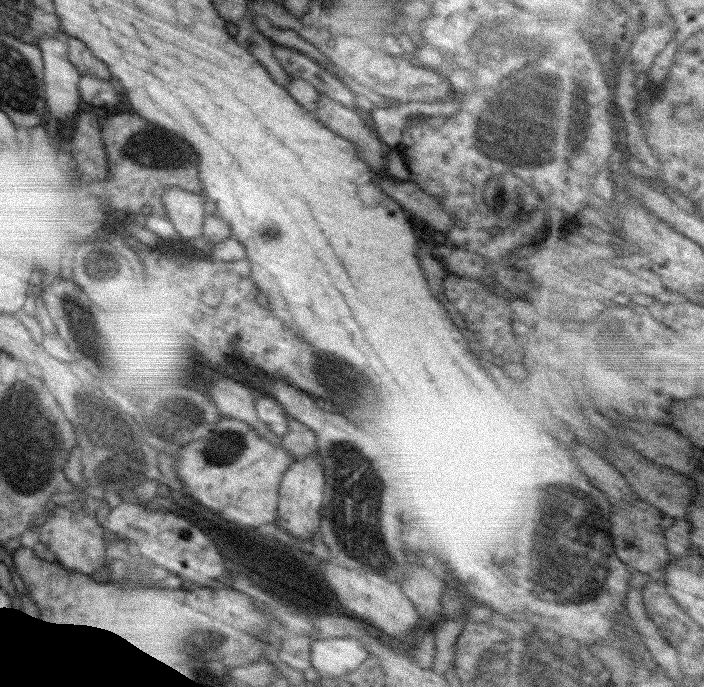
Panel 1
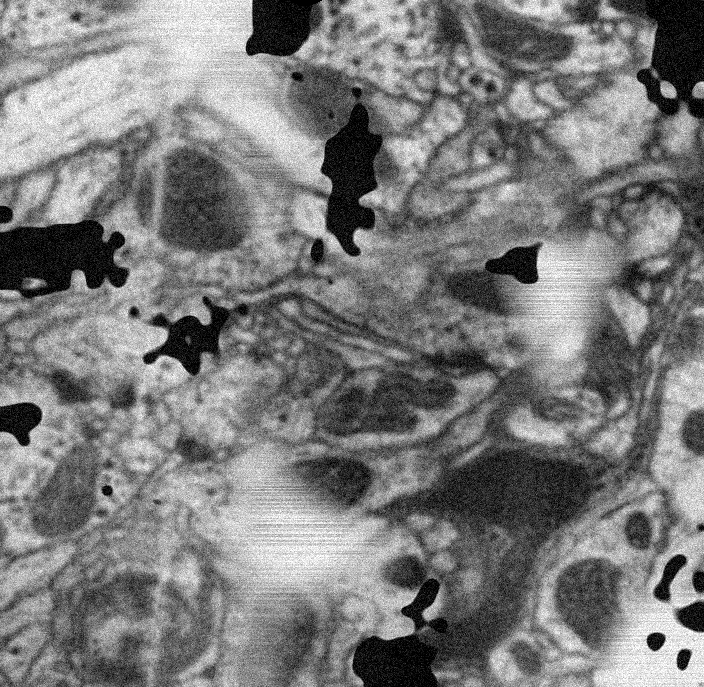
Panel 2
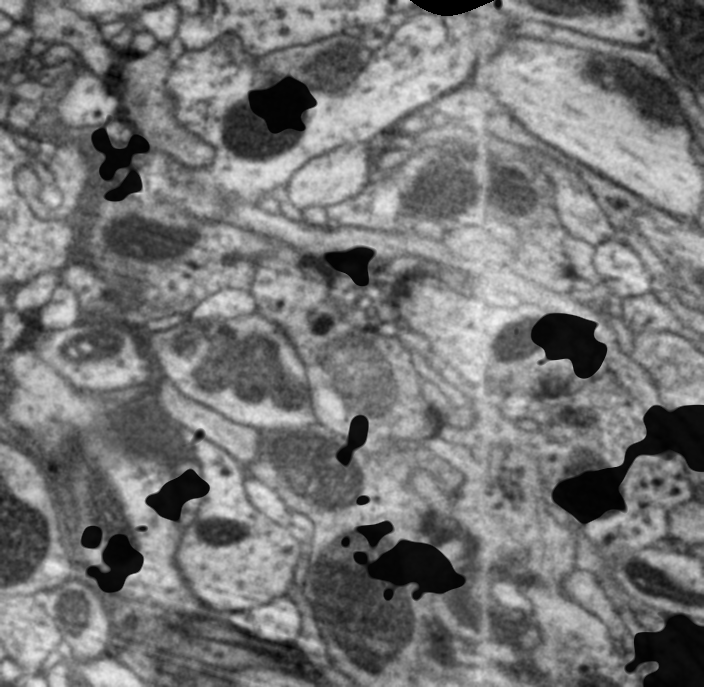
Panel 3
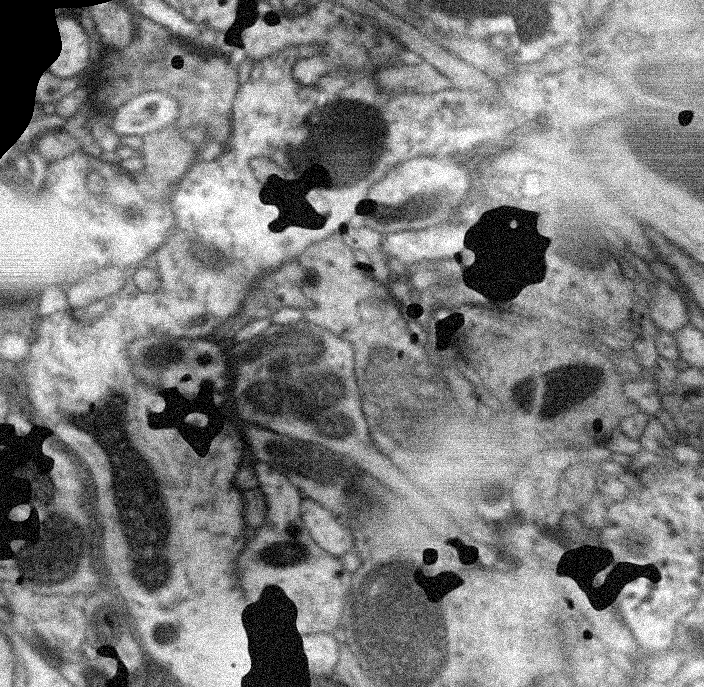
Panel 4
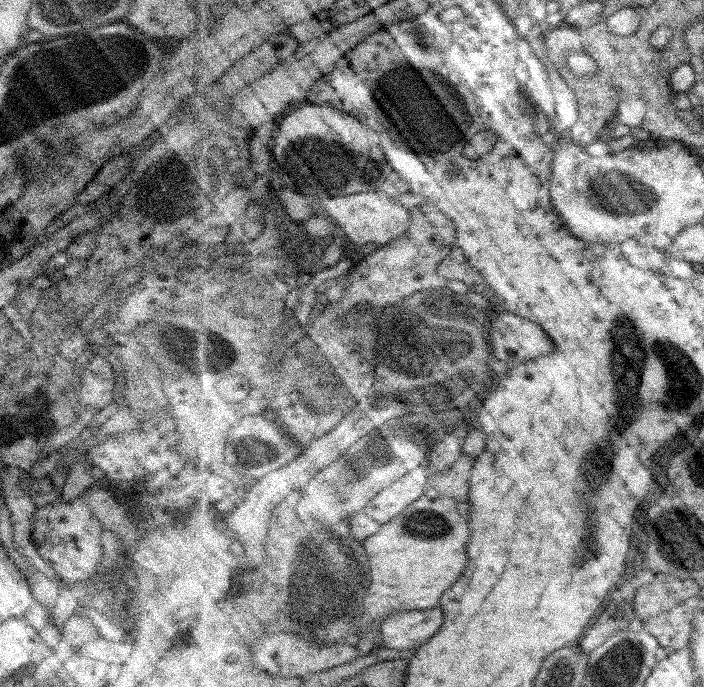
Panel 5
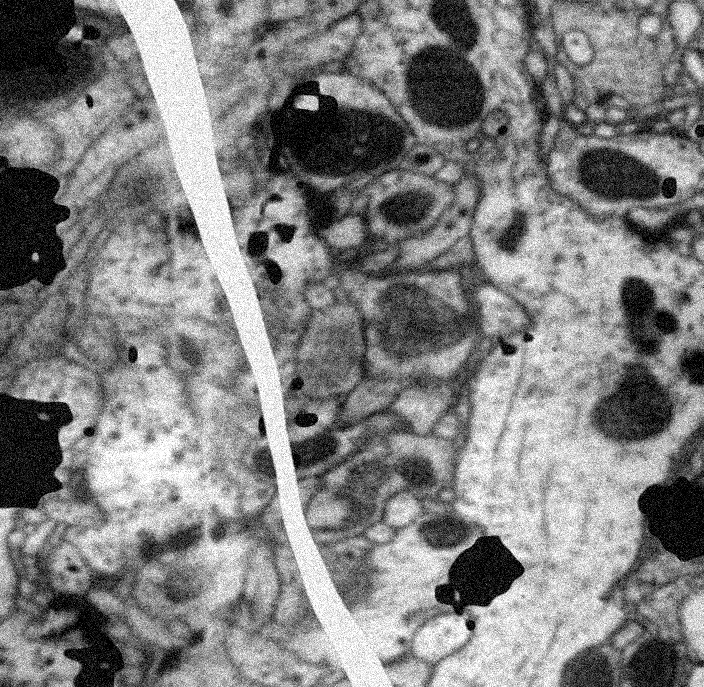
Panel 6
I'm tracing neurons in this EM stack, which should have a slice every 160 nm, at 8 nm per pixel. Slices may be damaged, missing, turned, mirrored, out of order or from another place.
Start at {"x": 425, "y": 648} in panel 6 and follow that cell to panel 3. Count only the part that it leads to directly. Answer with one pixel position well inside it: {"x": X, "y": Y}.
{"x": 276, "y": 620}

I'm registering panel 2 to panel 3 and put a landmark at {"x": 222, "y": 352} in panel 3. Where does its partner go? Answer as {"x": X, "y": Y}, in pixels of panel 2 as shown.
{"x": 401, "y": 391}

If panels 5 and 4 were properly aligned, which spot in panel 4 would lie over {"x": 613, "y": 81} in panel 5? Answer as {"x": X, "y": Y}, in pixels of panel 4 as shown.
{"x": 146, "y": 99}

